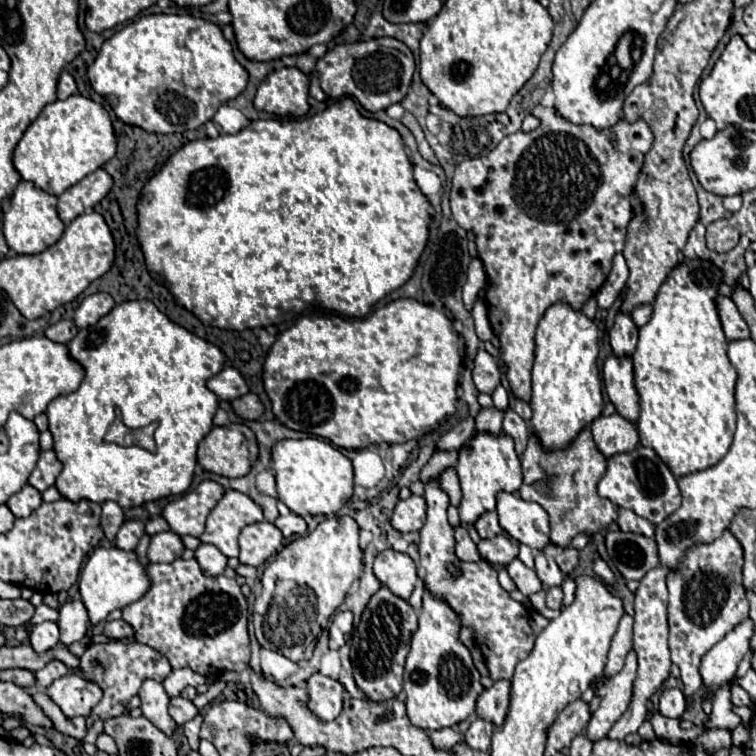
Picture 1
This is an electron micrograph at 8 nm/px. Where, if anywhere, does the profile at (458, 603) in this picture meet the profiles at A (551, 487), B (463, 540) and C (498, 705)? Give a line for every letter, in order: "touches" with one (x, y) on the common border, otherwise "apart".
A: apart
B: touches (457, 556)
C: touches (503, 678)

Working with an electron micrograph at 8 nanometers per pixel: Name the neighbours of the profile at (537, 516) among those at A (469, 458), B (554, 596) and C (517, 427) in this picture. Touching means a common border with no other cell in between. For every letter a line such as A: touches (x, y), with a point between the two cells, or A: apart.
A: touches (499, 492)
B: apart
C: apart

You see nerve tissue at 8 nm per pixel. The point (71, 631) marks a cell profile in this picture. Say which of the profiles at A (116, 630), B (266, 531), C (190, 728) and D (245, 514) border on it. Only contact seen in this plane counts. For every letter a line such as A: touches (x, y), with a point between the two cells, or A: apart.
A: apart
B: apart
C: apart
D: apart

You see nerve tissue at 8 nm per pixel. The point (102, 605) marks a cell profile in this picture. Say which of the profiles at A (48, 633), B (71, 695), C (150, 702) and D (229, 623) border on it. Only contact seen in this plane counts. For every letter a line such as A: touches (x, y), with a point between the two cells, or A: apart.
A: apart
B: apart
C: apart
D: touches (145, 592)

